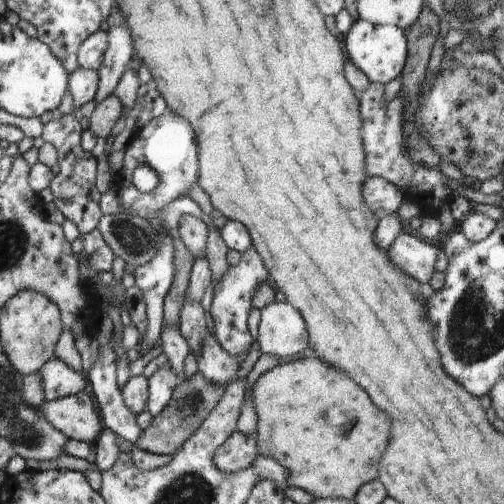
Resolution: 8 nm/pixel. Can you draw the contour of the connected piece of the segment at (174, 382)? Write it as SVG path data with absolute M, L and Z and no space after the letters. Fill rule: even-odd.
M167 364L159 368L148 378L149 398L146 405L146 410L155 417L166 408L166 404L170 402L173 395L173 388L176 388L183 380L180 379L171 364Z

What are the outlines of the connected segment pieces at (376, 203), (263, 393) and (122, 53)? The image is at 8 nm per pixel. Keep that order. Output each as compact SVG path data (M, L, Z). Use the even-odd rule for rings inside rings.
M367 177L364 180L368 192L368 204L376 208L378 219L397 212L402 205L402 192L398 186L380 177Z
M304 357L298 360L293 359L291 362L276 365L274 368L268 370L268 372L264 372L264 374L256 380L251 391L254 410L256 410L256 416L258 416L256 436L258 455L274 457L288 470L289 473L286 478L286 486L305 490L308 494L316 496L316 499L341 498L342 500L352 500L358 494L363 484L379 478L378 458L382 456L382 452L386 450L386 444L388 444L390 420L388 420L388 416L386 416L384 412L380 412L380 410L370 402L368 394L366 394L358 384L354 384L344 372L340 372L340 370L336 370L336 368L332 368L332 366L326 366L326 362L320 360L318 357ZM338 408L342 410L342 424L332 424L330 410L332 410L332 416L336 416L336 412L340 412Z
M118 4L116 8L112 8L107 21L108 48L104 53L102 66L97 70L99 84L93 99L96 105L113 94L134 54L134 40Z

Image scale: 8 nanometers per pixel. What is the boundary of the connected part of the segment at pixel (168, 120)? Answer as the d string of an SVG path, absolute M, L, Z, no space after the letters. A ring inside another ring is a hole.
M167 110L161 117L154 118L137 130L124 149L124 168L122 168L122 180L124 186L119 189L120 206L123 212L132 216L140 216L151 224L150 218L156 216L162 208L166 208L172 200L186 197L188 190L198 180L198 150L196 150L196 134L192 126ZM138 166L150 166L158 175L157 186L147 193L139 192L132 183L132 173Z

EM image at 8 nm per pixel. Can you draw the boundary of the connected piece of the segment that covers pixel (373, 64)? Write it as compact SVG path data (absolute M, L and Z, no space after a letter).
M359 18L353 21L350 31L343 37L350 60L359 67L371 83L388 84L396 76L400 76L400 72L404 70L404 64L407 64L406 33L397 26L370 24L370 22Z

